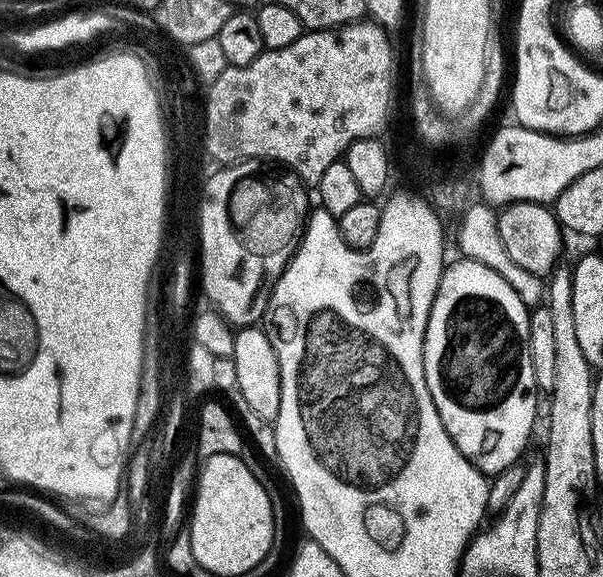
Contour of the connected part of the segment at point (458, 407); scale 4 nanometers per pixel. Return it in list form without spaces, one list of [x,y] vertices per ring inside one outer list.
[[[463,259],[445,272],[434,307],[430,311],[430,323],[424,336],[424,366],[426,387],[434,395],[434,407],[442,415],[442,423],[454,439],[458,451],[466,455],[472,466],[489,479],[495,479],[512,466],[521,464],[520,456],[532,441],[536,429],[536,416],[540,413],[540,401],[534,375],[534,363],[530,351],[529,306],[517,295],[514,287],[502,279],[490,267]]]

